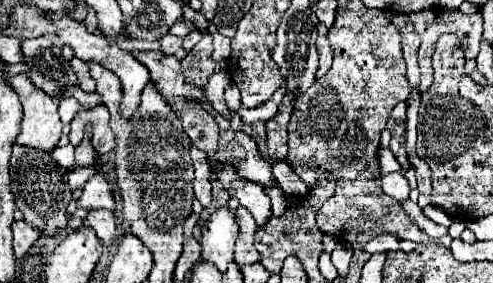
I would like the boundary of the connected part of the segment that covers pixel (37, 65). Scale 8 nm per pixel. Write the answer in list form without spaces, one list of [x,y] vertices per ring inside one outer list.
[[[55,34],[23,40],[21,50],[29,66],[31,82],[55,100],[63,98],[63,88],[77,86],[77,74],[69,60],[61,56],[61,44]]]

